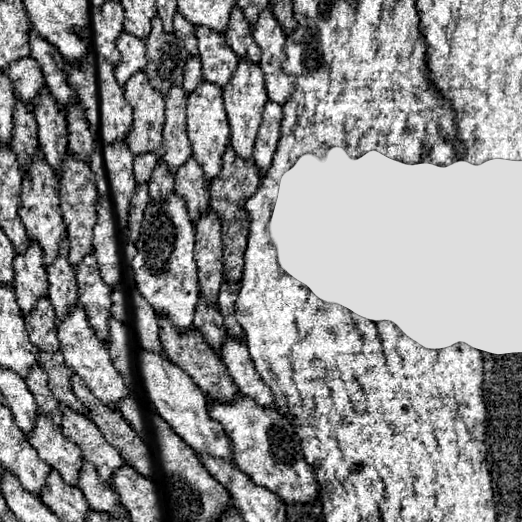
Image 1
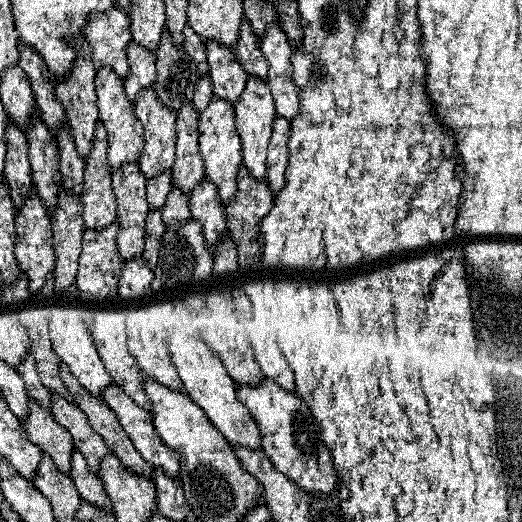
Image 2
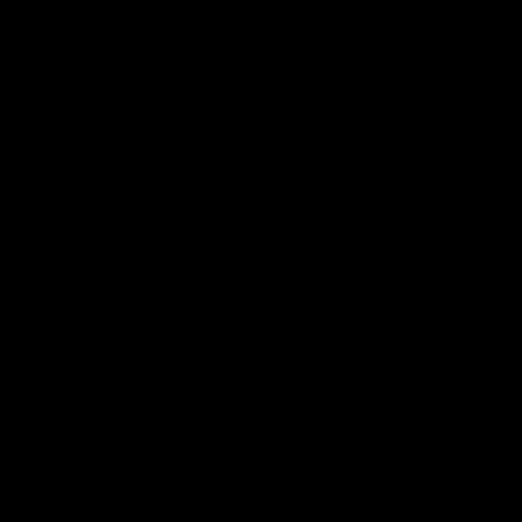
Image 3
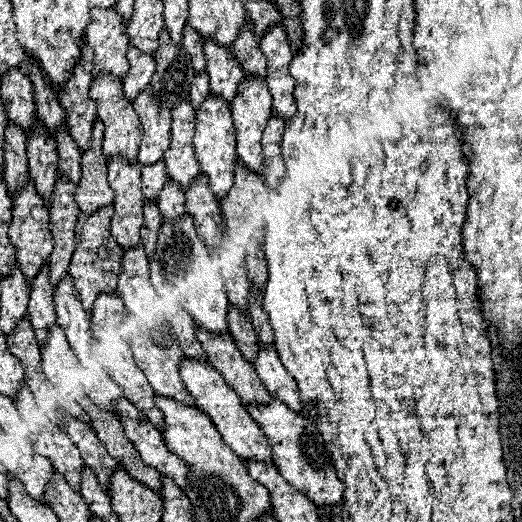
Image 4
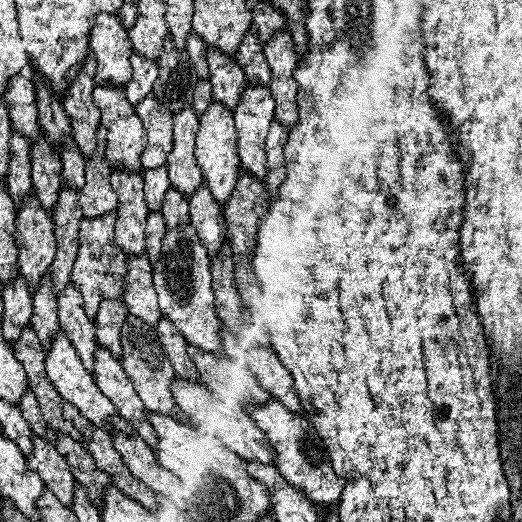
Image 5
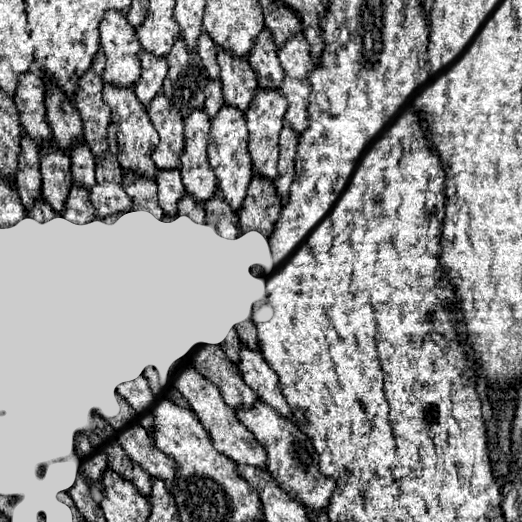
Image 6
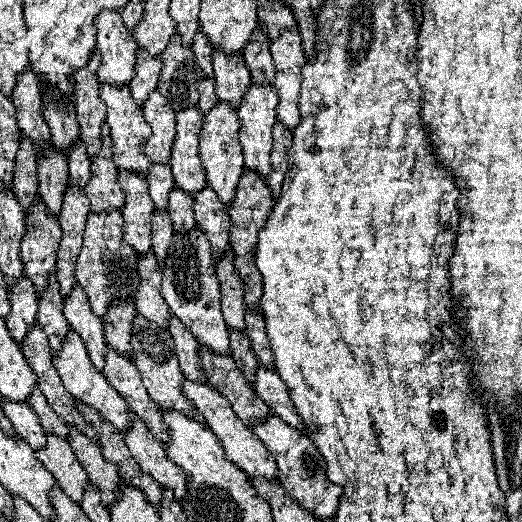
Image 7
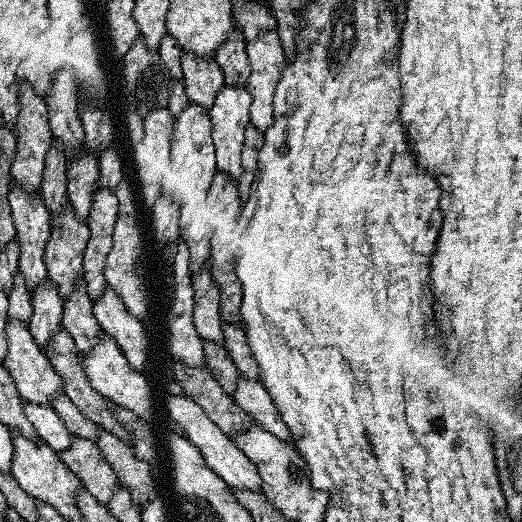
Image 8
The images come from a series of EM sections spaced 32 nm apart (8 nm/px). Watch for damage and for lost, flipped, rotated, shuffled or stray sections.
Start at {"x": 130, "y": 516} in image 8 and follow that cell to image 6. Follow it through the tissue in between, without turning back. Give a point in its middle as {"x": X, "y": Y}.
{"x": 85, "y": 501}

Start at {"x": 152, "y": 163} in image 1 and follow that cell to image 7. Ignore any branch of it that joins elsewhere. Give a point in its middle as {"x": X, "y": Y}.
{"x": 161, "y": 180}

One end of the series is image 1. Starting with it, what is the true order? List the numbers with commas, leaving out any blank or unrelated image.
1, 2, 4, 5, 6, 7, 8

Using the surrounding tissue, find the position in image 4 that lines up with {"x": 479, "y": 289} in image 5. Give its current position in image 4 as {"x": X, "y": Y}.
{"x": 482, "y": 292}

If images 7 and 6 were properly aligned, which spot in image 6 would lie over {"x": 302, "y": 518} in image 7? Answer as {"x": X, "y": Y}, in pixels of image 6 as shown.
{"x": 295, "y": 511}

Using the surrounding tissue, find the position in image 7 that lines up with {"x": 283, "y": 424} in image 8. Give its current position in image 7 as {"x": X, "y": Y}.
{"x": 299, "y": 416}

